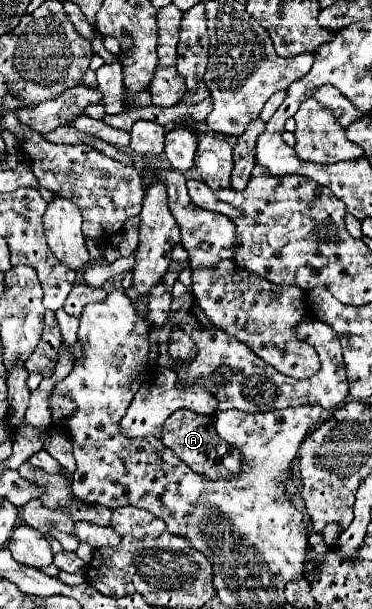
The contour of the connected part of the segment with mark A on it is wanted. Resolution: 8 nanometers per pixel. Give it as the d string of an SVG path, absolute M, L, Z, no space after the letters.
M178 411L172 413L166 423L164 423L164 431L162 431L162 441L196 473L204 475L210 481L216 479L224 479L224 477L236 477L240 473L242 461L240 461L240 453L238 449L226 445L224 441L218 441L218 435L214 431L214 423L212 417L204 417L192 411Z

